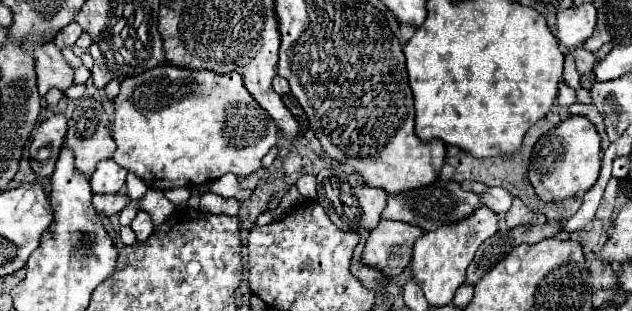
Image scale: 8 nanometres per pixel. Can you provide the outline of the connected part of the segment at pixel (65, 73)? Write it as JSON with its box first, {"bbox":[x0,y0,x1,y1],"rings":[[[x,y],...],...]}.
{"bbox":[27,41,73,95],"rings":[[[53,41],[43,45],[27,43],[27,51],[35,57],[35,73],[37,73],[37,89],[45,95],[51,87],[69,89],[73,85],[73,69],[63,59],[61,51],[55,47]]]}

